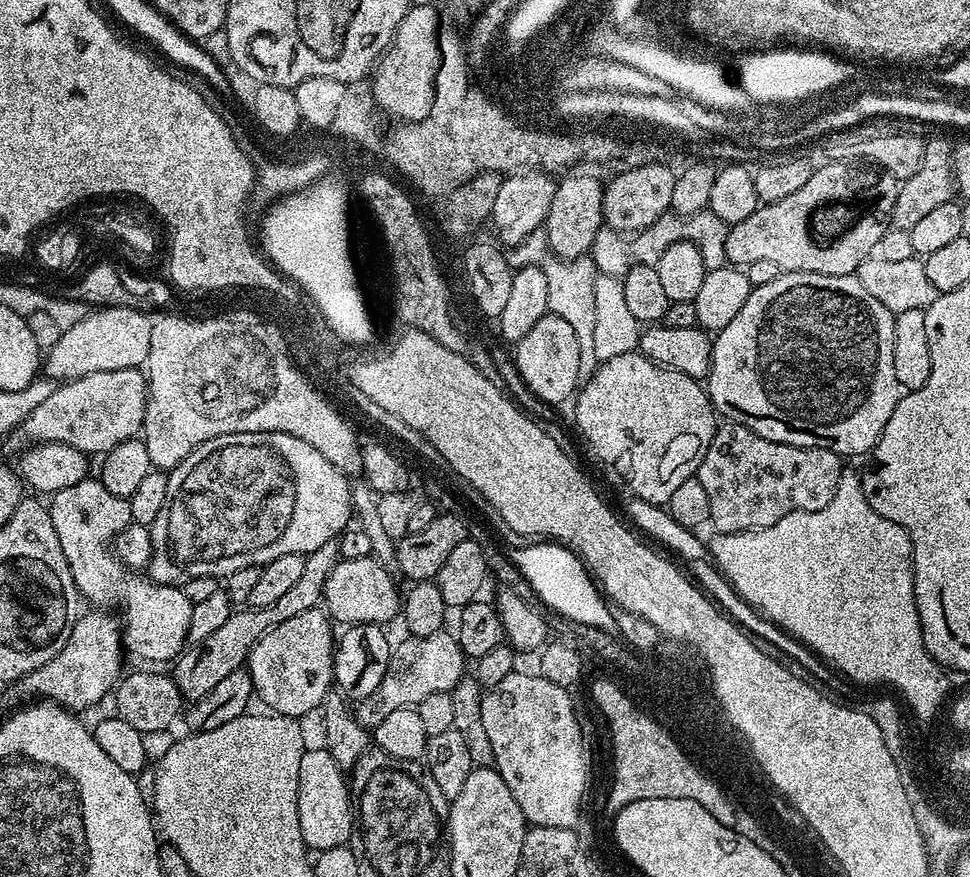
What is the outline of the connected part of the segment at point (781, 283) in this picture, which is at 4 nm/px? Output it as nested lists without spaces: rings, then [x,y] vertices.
[[[781,272],[774,278],[774,282],[766,282],[766,286],[752,288],[748,292],[746,302],[742,302],[742,310],[738,310],[738,315],[731,320],[730,326],[715,333],[712,341],[712,365],[706,377],[706,391],[712,407],[721,417],[754,430],[754,434],[762,434],[762,438],[770,438],[770,442],[782,442],[803,448],[821,448],[830,450],[842,458],[867,457],[878,442],[882,430],[886,430],[886,422],[890,422],[890,414],[894,414],[894,406],[898,406],[902,395],[900,383],[894,375],[895,321],[893,312],[886,310],[882,302],[877,302],[854,274],[831,276],[809,272]]]

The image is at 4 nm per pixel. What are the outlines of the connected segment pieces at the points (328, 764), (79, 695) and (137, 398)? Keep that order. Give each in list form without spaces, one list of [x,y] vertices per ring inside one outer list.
[[[305,747],[302,762],[298,762],[298,826],[302,830],[305,849],[317,853],[322,850],[330,850],[333,846],[348,844],[352,838],[353,823],[354,813],[352,811],[350,784],[345,773],[341,772],[334,762],[334,758],[330,758],[327,747]]]
[[[88,610],[77,619],[74,630],[70,634],[68,644],[58,650],[58,654],[50,661],[42,665],[24,677],[22,687],[28,698],[43,698],[45,701],[58,704],[61,708],[77,710],[76,708],[92,708],[104,695],[111,693],[121,679],[120,652],[122,656],[122,632],[118,627],[118,620],[104,610]]]
[[[127,368],[126,370],[102,370],[98,374],[86,374],[82,378],[77,380],[69,380],[67,382],[61,383],[55,390],[54,394],[50,394],[50,398],[46,398],[45,401],[41,403],[34,410],[34,414],[30,414],[27,418],[22,421],[20,427],[12,433],[11,436],[7,437],[6,444],[13,454],[19,453],[21,449],[25,447],[26,442],[29,445],[34,444],[65,444],[70,446],[74,450],[83,452],[85,454],[93,454],[92,452],[97,452],[97,454],[103,454],[109,452],[114,446],[118,446],[122,442],[133,439],[143,429],[144,427],[144,408],[148,404],[148,386],[146,383],[146,376],[140,368]]]

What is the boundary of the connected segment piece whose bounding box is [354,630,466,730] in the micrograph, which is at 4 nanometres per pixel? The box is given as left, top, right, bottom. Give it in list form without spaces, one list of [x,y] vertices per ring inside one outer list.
[[[451,631],[430,634],[430,638],[408,636],[399,645],[393,647],[392,657],[386,666],[386,674],[382,678],[382,686],[374,690],[366,699],[355,705],[356,720],[362,727],[374,730],[382,718],[386,718],[393,710],[415,708],[429,694],[451,692],[452,687],[466,675],[466,657],[460,649],[460,643]]]

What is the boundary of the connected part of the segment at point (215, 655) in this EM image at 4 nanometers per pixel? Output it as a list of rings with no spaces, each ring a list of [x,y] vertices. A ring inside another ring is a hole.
[[[328,540],[322,546],[318,546],[318,550],[304,556],[304,569],[298,583],[283,598],[278,598],[274,606],[245,607],[243,610],[233,611],[232,616],[226,618],[226,623],[220,629],[214,630],[214,634],[210,634],[210,638],[202,638],[202,642],[185,647],[175,661],[176,669],[171,669],[170,672],[181,697],[188,702],[201,700],[206,694],[210,694],[210,690],[214,690],[214,686],[218,686],[218,682],[222,682],[222,678],[227,678],[234,674],[234,670],[245,667],[252,647],[265,632],[274,630],[274,626],[286,622],[286,618],[294,618],[294,614],[302,614],[302,610],[317,607],[324,599],[326,578],[340,559],[339,543],[336,540]]]

